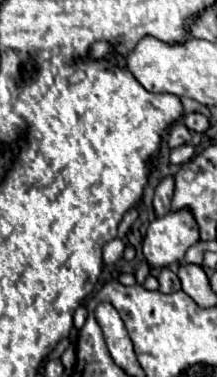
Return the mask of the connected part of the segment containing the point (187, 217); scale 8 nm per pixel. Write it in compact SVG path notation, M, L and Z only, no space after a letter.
M191 209L171 211L157 217L143 239L143 255L151 267L165 267L181 261L185 251L199 241L199 227Z

